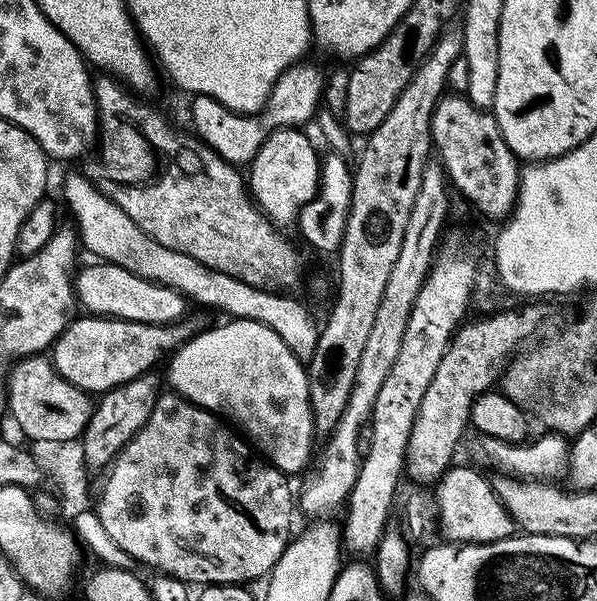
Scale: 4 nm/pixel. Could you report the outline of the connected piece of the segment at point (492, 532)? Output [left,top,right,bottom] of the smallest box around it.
[432,466,516,544]

